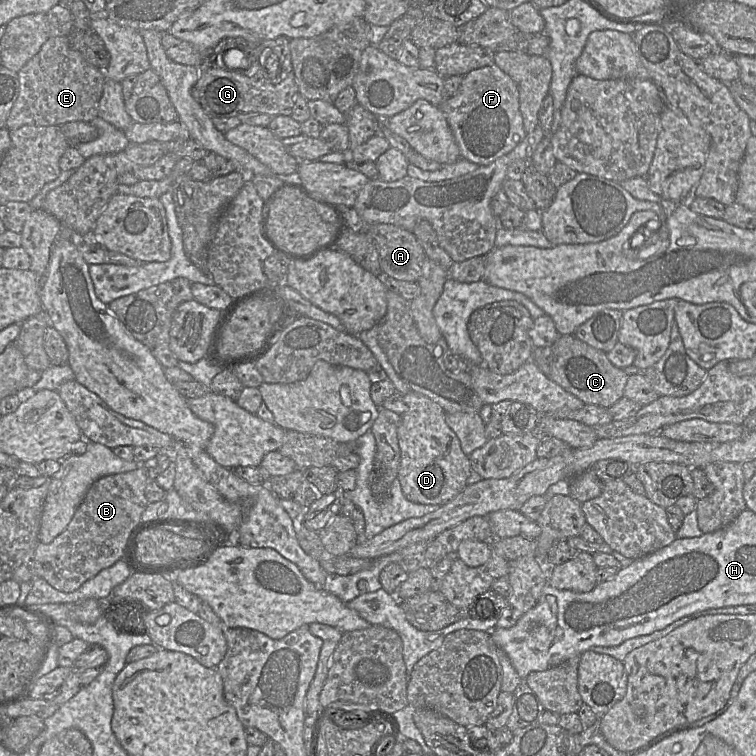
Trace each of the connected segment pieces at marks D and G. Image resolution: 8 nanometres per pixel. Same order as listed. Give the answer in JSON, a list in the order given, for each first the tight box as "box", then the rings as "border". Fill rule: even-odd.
[{"box":[397,391,472,505],"border":[[[414,391],[403,395],[403,401],[408,410],[402,414],[397,429],[400,448],[397,479],[409,501],[443,505],[466,487],[472,471],[469,456],[464,454],[458,437],[447,425],[446,412],[439,404]]]},{"box":[191,36,299,118],"border":[[[280,36],[274,40],[266,40],[276,42],[276,46],[272,49],[265,49],[259,54],[253,54],[249,47],[244,47],[243,50],[243,41],[246,40],[239,37],[224,38],[212,50],[204,54],[204,60],[198,67],[198,81],[191,91],[193,98],[211,118],[230,118],[247,114],[268,114],[272,117],[278,115],[291,116],[294,99],[299,94],[299,89],[292,67],[290,39]],[[233,46],[239,47],[240,51],[246,54],[253,76],[247,76],[243,71],[230,69],[226,66],[224,54],[228,48]],[[271,50],[281,51],[283,55],[281,81],[279,83],[272,83],[268,77],[268,70],[265,71],[266,59]]]}]

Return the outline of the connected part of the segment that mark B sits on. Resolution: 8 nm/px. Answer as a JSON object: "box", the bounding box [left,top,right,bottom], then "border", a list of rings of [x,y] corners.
{"box":[34,467,148,593],"border":[[[144,467],[96,480],[65,530],[49,544],[37,544],[34,553],[36,577],[44,579],[56,590],[70,593],[122,559],[128,534],[141,522],[141,515],[148,505],[144,495],[147,482]]]}

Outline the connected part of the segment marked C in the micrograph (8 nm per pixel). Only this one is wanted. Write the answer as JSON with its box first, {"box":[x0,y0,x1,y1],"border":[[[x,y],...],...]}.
{"box":[532,335,628,408],"border":[[[559,335],[549,347],[534,347],[532,359],[539,369],[585,404],[609,408],[624,396],[628,375],[622,368],[613,365],[607,354],[572,335]]]}

